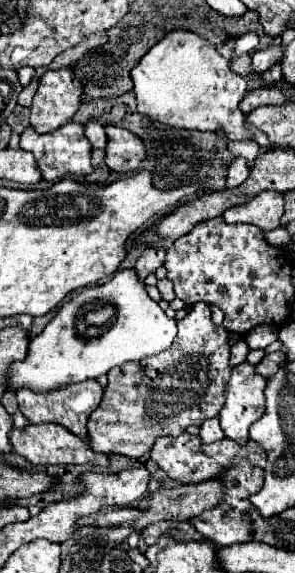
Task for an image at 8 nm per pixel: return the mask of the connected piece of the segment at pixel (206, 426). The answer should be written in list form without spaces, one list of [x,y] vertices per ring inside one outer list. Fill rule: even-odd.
[[[216,417],[206,419],[202,423],[202,427],[200,427],[200,439],[202,439],[202,443],[214,443],[214,441],[224,439],[224,431],[222,431],[222,427],[220,427]]]

